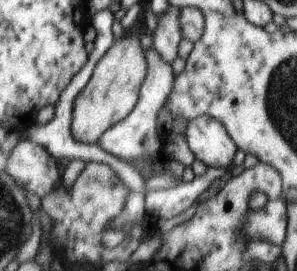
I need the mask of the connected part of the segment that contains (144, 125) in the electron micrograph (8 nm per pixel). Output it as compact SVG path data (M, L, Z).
M152 46L148 49L148 59L150 60L150 69L147 81L143 85L139 105L122 122L107 130L97 143L106 153L115 155L119 159L128 159L128 161L136 161L136 159L144 157L152 159L152 157L156 157L156 153L161 149L161 142L165 140L165 138L160 139L159 137L159 114L162 113L168 94L172 91L175 72L171 64L166 63Z

